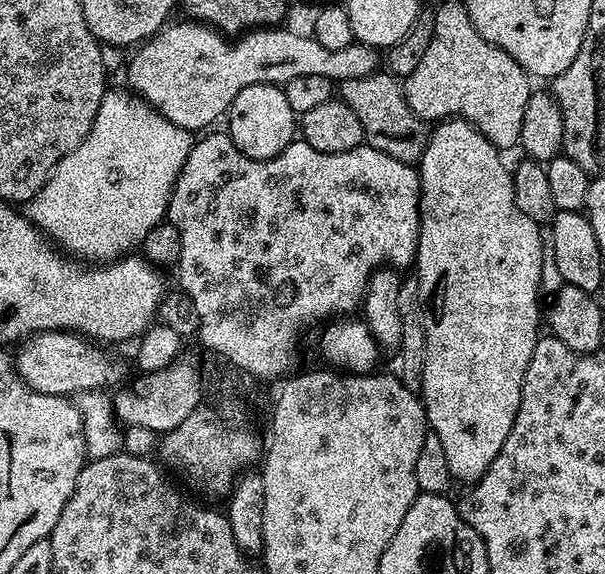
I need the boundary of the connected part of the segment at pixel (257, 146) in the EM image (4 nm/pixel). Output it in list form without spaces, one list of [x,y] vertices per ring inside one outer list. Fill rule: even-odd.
[[[260,83],[259,85],[247,85],[235,93],[235,101],[231,101],[227,112],[227,134],[231,141],[241,152],[252,159],[270,159],[287,145],[294,142],[295,132],[299,123],[295,118],[295,112],[291,105],[287,105],[287,97],[284,90],[275,83]]]

